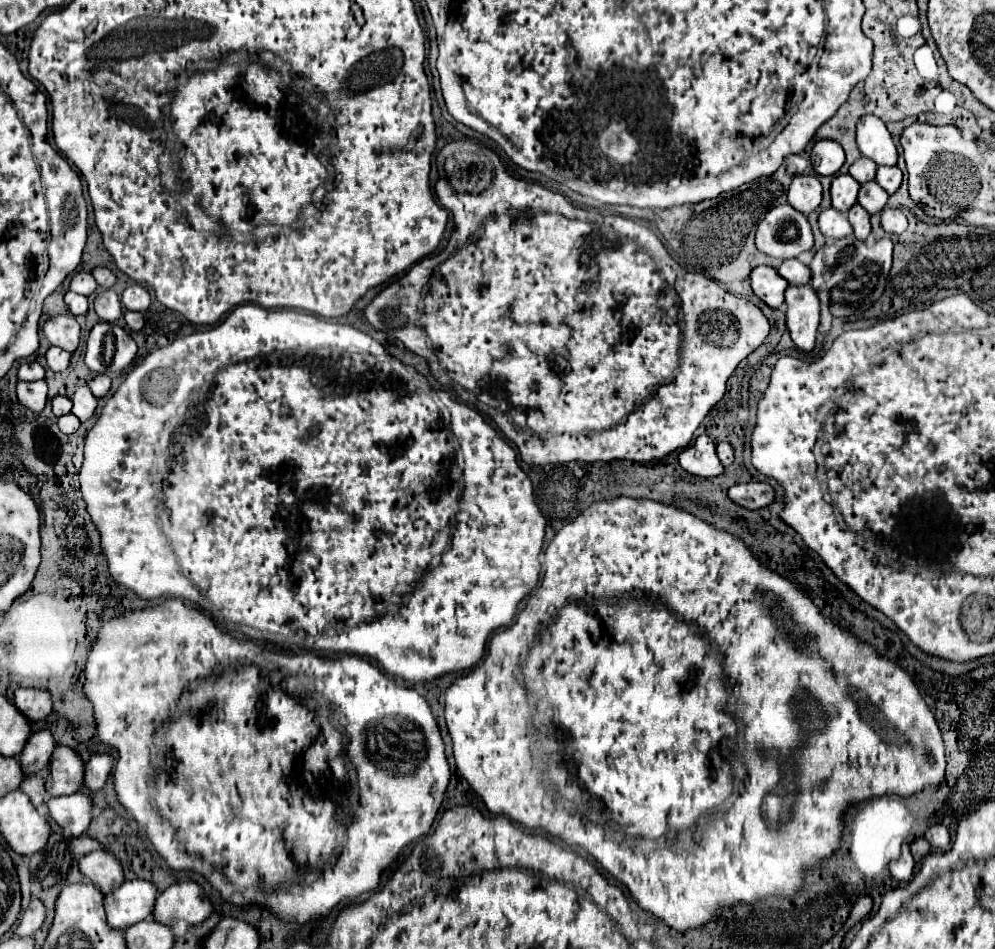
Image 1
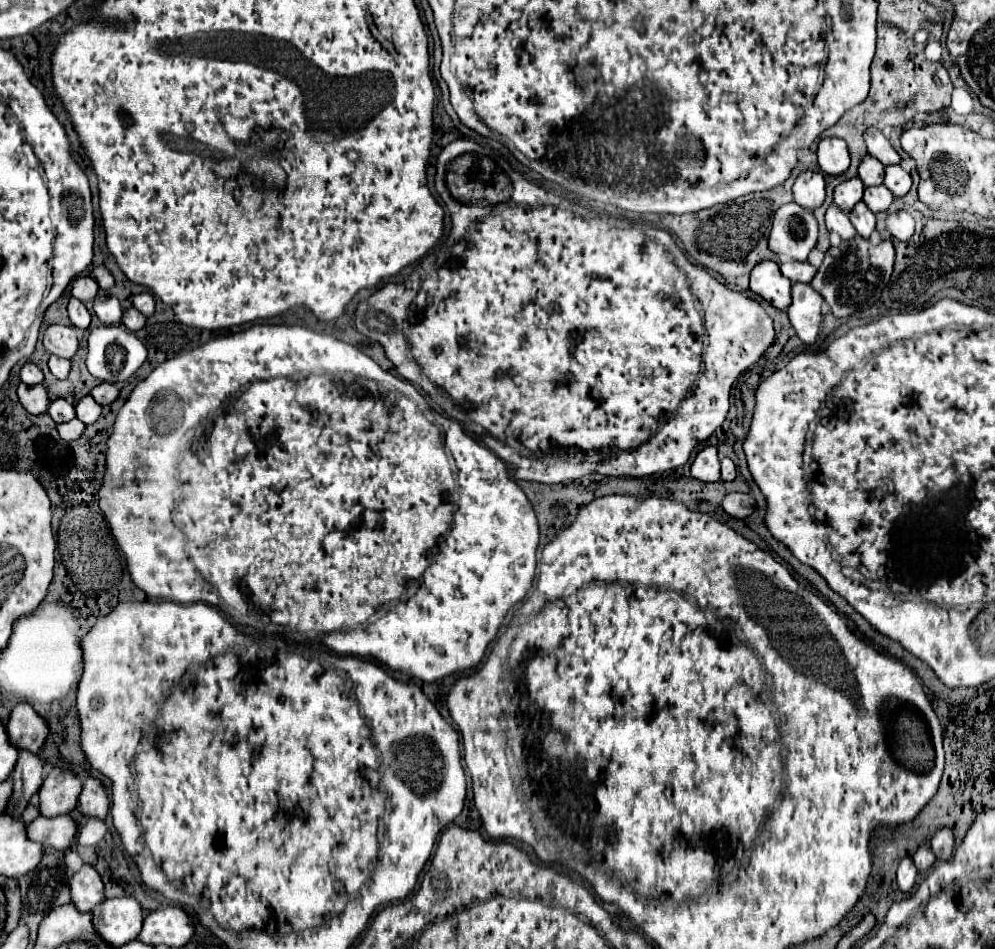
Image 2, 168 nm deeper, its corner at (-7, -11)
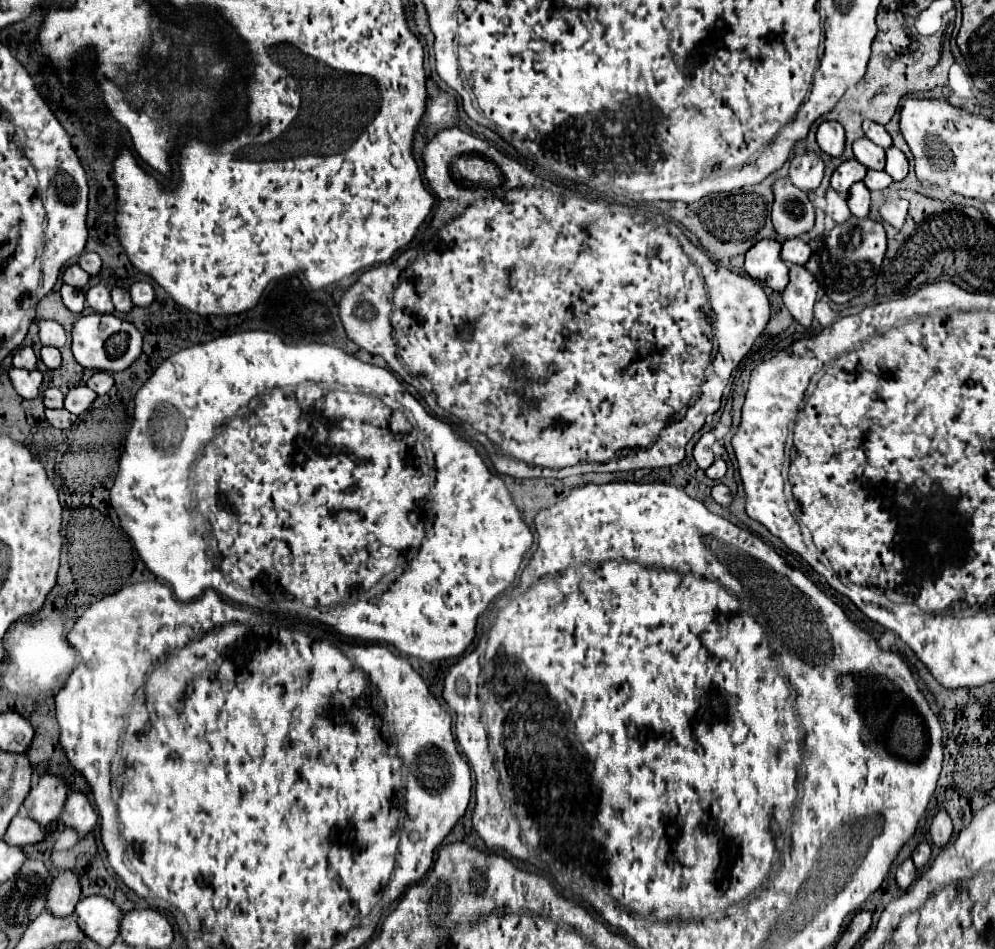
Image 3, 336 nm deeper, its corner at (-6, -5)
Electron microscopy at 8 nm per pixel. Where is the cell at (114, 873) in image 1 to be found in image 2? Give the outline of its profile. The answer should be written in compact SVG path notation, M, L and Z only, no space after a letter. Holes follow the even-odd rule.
M82 865L78 873L70 879L70 897L80 913L92 911L100 901L104 901L104 885L98 871L92 865Z

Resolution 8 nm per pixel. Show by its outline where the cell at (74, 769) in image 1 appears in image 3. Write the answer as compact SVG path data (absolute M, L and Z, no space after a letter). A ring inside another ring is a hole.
M49 773L41 775L37 785L31 787L31 791L25 799L29 817L37 819L37 823L41 823L41 825L49 825L51 821L55 821L59 817L69 791L71 789L63 777L49 775Z

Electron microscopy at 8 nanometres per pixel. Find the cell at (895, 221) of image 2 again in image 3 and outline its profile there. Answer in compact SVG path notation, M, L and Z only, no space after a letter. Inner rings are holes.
M895 199L895 201L887 201L881 205L879 209L881 217L893 225L895 229L901 229L905 225L905 219L907 219L907 201L905 199Z

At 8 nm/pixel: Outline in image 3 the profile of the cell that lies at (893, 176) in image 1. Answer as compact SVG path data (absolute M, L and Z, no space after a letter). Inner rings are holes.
M891 147L887 151L885 171L893 177L893 181L903 181L907 177L907 157L903 155L903 151L899 151L897 147Z

